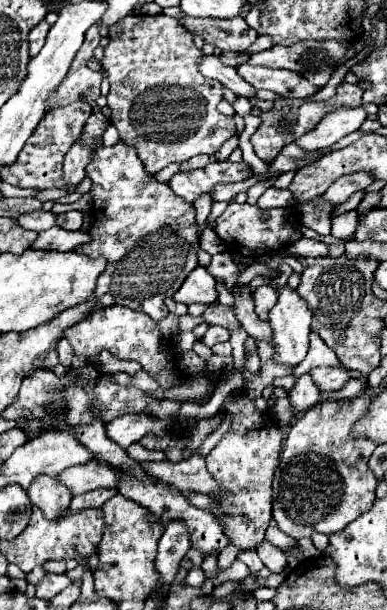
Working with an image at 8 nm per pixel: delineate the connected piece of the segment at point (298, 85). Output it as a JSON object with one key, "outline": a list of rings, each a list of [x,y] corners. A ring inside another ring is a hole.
{"outline":[[[242,64],[238,68],[238,72],[252,88],[272,90],[278,96],[306,98],[306,96],[312,96],[318,90],[302,74],[290,72],[290,70],[274,70],[274,68],[264,68],[264,66]]]}

